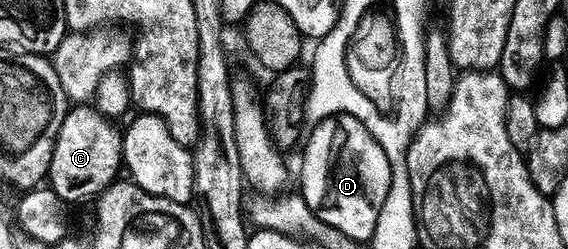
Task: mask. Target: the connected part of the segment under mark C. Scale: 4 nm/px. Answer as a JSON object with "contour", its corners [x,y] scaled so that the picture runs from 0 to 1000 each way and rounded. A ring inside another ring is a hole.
{"contour":[[[134,418],[121,438],[109,482],[109,514],[102,514],[99,574],[93,582],[93,627],[81,731],[95,771],[118,819],[141,811],[146,795],[167,799],[183,775],[199,731],[206,727],[210,683],[215,683],[215,538],[197,510],[199,478],[173,446],[162,418]]]}

